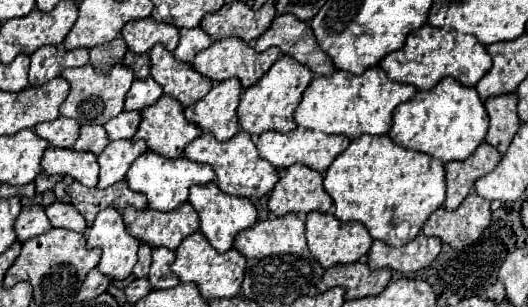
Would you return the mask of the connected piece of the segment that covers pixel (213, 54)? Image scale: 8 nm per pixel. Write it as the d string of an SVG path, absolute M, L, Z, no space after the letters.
M230 36L218 42L212 42L210 48L198 52L198 56L194 58L192 66L202 74L208 76L210 80L226 80L226 78L238 78L242 82L244 88L250 88L252 84L256 84L270 68L272 64L278 60L280 56L280 48L268 48L264 52L256 52L248 42L238 40L238 36Z

